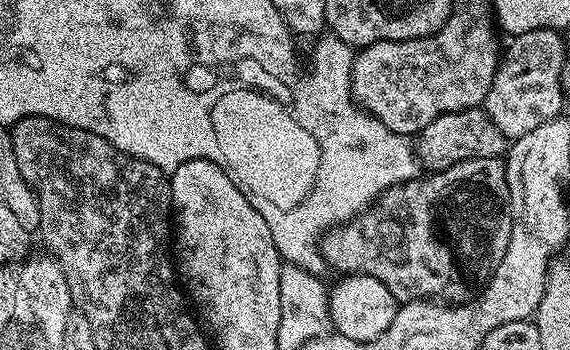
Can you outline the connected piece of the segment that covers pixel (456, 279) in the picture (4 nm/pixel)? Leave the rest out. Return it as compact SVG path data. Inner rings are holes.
M500 156L471 158L425 175L391 186L354 220L329 229L320 242L326 265L338 268L341 274L370 276L383 282L398 302L426 298L465 302L476 297L479 285L503 258L515 227L515 204L509 201L511 176L506 161Z

